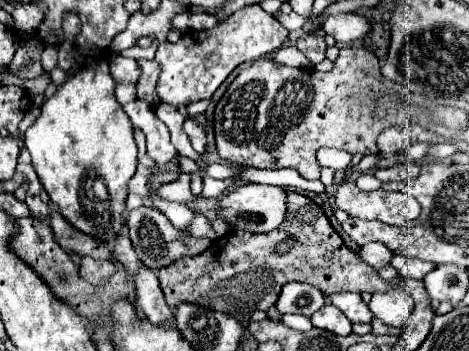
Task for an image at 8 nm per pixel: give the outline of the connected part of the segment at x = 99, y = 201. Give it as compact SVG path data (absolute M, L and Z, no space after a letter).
M106 61L92 63L72 73L58 91L44 101L40 117L24 133L24 145L30 151L32 167L38 173L50 199L60 207L62 215L80 231L112 243L120 233L120 215L126 201L126 185L136 173L136 141L130 117L114 95L116 81L110 75Z

